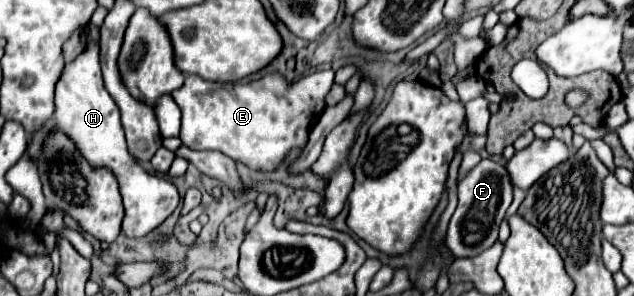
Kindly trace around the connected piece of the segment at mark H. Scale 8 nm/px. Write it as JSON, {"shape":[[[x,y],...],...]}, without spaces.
{"shape":[[[89,23],[85,33],[89,35],[91,43],[73,63],[65,65],[65,71],[55,87],[53,119],[57,121],[57,127],[75,143],[81,157],[93,169],[103,167],[113,171],[125,205],[123,233],[129,239],[139,239],[151,233],[153,229],[157,229],[175,211],[181,197],[171,181],[147,173],[139,165],[139,161],[129,153],[121,119],[119,119],[119,107],[103,87],[103,77],[99,67],[99,29]]]}

